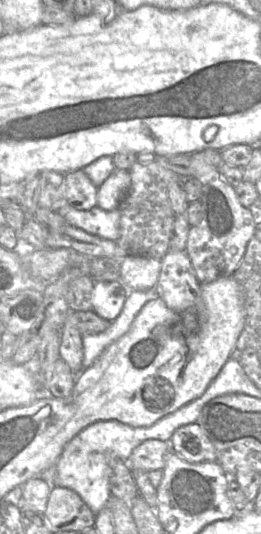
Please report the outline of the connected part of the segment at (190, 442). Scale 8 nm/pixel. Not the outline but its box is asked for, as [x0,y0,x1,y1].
[170,423,217,463]

